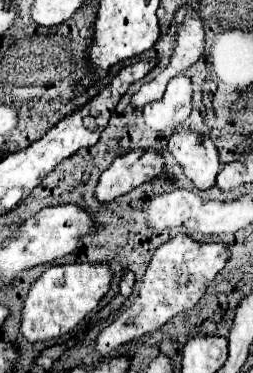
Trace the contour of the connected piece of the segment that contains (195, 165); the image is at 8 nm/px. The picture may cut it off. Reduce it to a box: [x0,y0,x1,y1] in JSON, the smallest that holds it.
[167,130,219,190]

